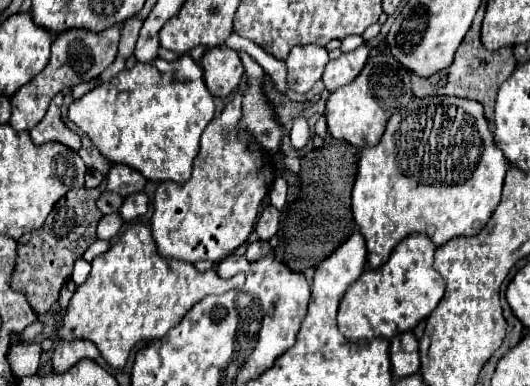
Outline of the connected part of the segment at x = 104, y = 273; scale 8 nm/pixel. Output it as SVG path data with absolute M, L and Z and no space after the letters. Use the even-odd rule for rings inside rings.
M136 224L130 230L126 230L120 236L120 240L116 244L112 244L112 248L106 254L100 254L92 260L92 270L90 270L86 282L76 288L66 312L62 314L60 332L56 332L56 336L66 342L90 340L92 344L96 344L96 348L100 350L100 354L108 366L124 368L124 364L130 356L130 350L138 342L162 338L172 326L176 326L180 322L180 318L184 318L184 314L196 302L200 302L206 296L216 296L216 294L226 293L226 290L240 288L245 279L244 273L238 273L231 279L223 280L216 272L198 272L194 268L194 264L176 262L176 260L158 256L150 228L146 224Z

